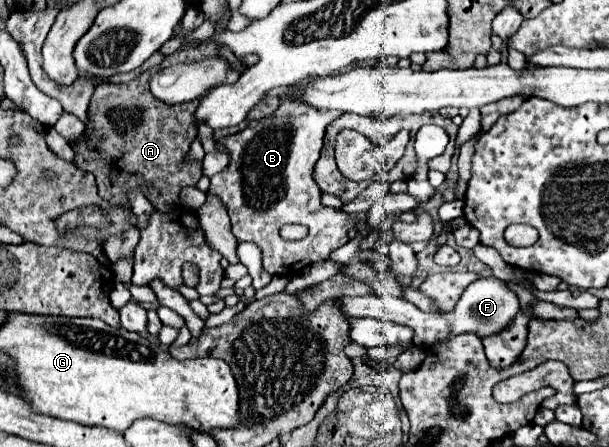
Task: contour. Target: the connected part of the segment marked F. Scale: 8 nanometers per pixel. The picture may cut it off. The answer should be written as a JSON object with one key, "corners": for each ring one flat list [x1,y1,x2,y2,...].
{"corners":[[488,277,488,279,476,279,474,283,470,283,462,297,458,299,456,307,448,313,424,313,420,311,416,305,412,305,410,301,404,301,400,297,382,297,382,295,364,295,364,297,342,297,340,305,344,307,344,313,348,317,372,317,372,319,380,319,380,321,394,321,400,325,406,325,414,331,414,345,416,347,434,347,440,345,456,335,464,335,464,333,474,333,480,339,490,337,490,335,498,335,500,331,504,331,514,317,520,311,518,305,518,297,514,291,508,289,508,285,496,277]]}

